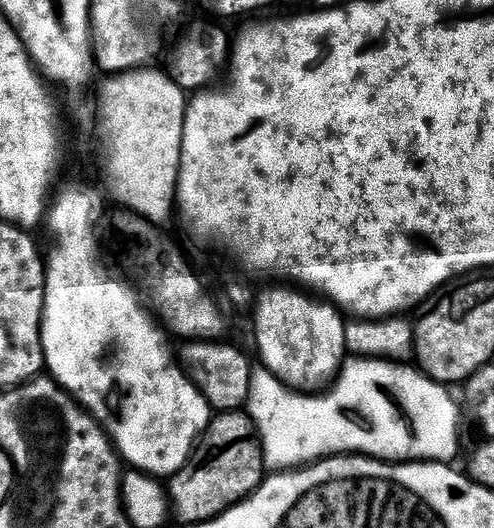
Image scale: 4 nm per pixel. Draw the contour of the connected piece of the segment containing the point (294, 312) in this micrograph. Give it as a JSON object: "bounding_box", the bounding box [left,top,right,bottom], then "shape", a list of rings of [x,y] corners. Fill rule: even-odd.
{"bounding_box":[251,286,347,394],"shape":[[[293,286],[285,287],[289,288],[265,288],[256,293],[251,316],[257,352],[261,355],[260,363],[277,380],[294,392],[313,394],[324,389],[341,371],[347,356],[346,321],[324,299],[314,298]]]}

